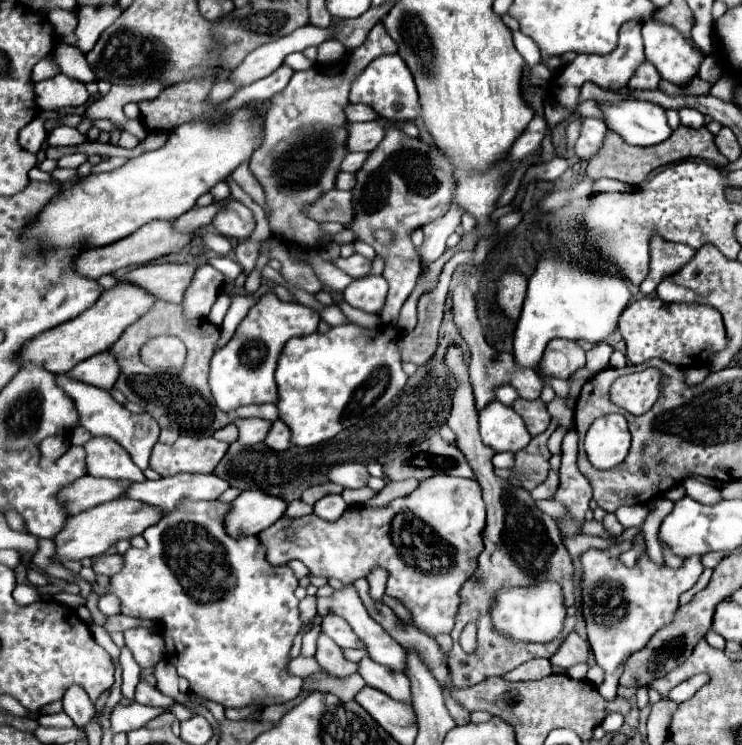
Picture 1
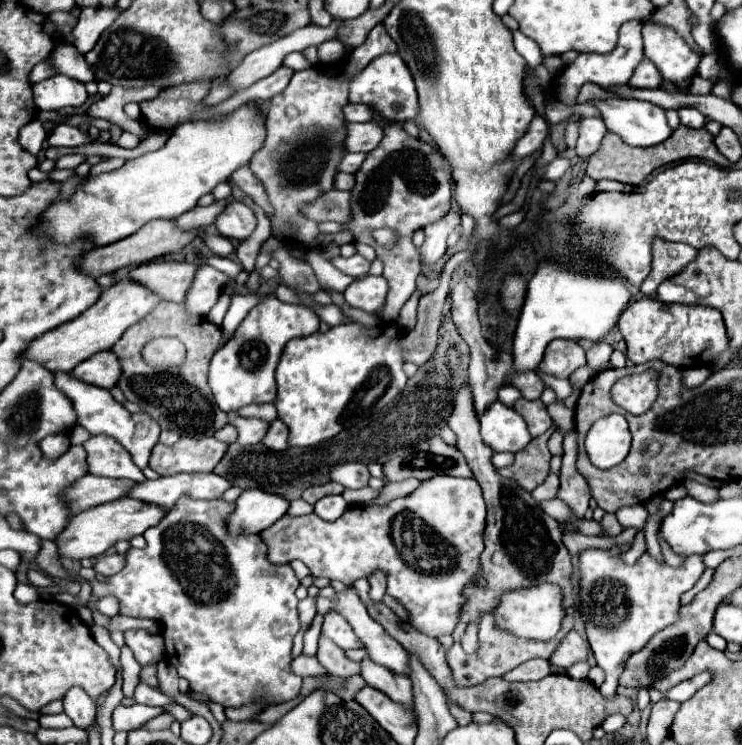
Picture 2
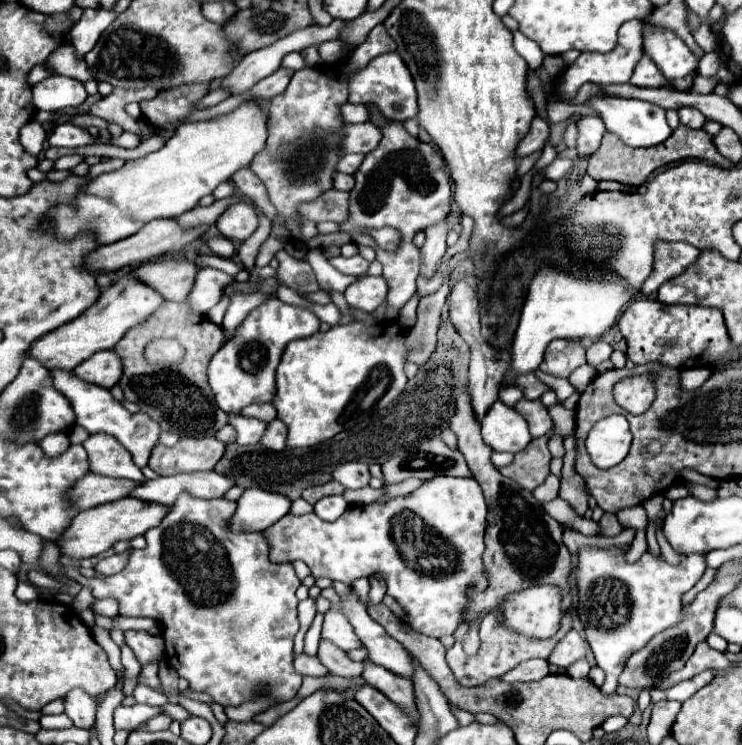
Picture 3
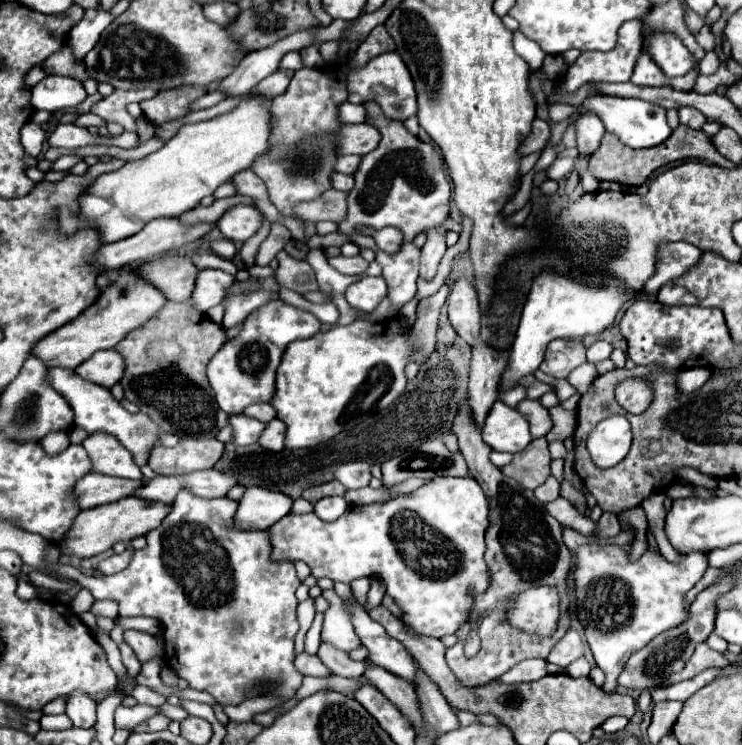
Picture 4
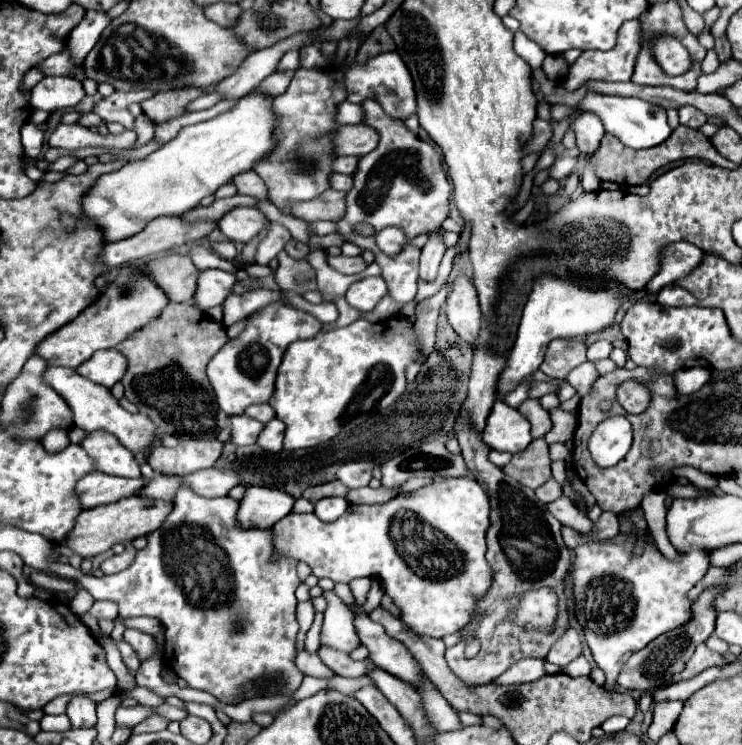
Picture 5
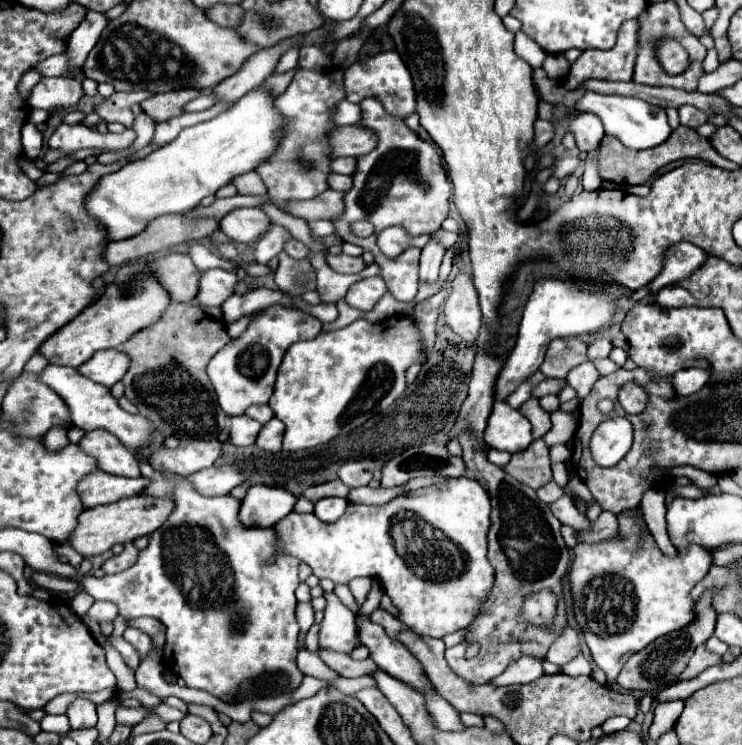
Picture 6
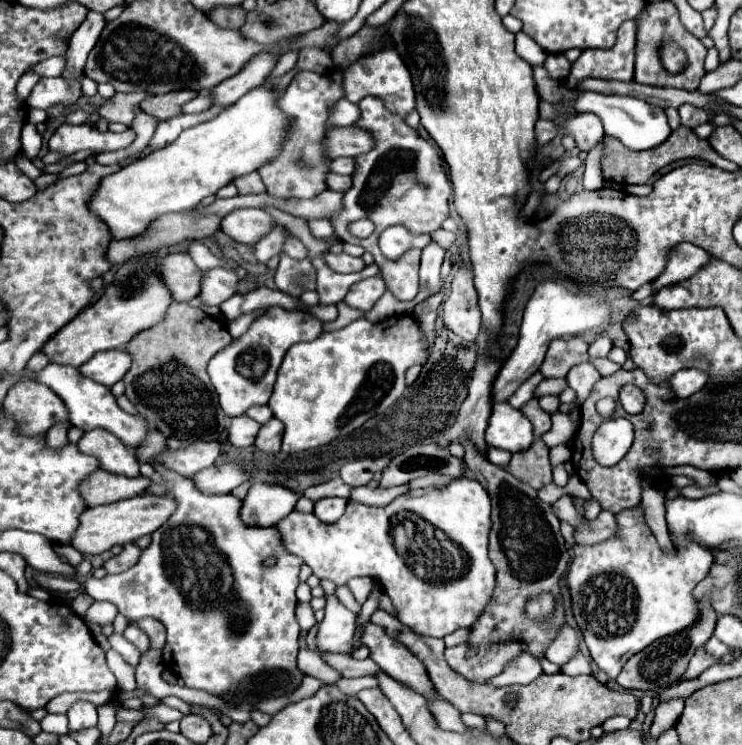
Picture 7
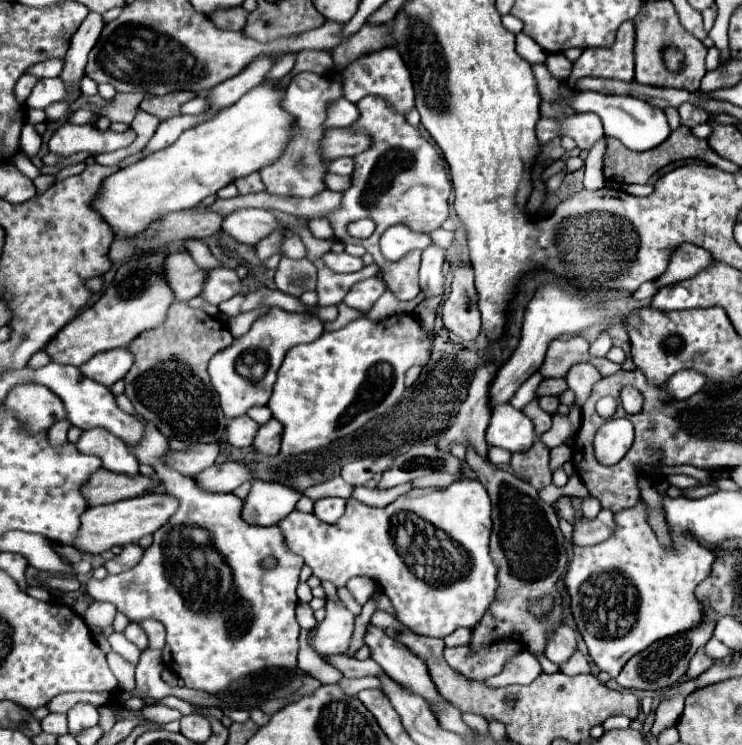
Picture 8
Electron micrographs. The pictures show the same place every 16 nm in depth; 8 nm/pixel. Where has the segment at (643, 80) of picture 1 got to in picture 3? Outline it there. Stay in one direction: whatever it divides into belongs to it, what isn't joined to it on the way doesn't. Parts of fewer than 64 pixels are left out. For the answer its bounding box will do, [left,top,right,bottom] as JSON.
[630,56,664,88]

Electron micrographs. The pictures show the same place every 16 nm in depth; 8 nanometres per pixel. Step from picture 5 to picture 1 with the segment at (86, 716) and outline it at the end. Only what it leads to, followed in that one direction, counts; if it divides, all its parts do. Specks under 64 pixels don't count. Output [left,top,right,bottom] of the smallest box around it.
[62,684,94,726]

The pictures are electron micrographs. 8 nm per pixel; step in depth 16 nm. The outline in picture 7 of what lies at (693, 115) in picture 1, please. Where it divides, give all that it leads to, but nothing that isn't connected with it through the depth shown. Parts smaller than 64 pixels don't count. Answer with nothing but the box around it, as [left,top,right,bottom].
[678,104,710,128]

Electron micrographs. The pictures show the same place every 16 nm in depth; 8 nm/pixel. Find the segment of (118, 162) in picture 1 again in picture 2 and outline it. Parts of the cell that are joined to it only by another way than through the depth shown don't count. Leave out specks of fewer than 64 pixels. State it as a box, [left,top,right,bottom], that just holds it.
[90,158,126,174]

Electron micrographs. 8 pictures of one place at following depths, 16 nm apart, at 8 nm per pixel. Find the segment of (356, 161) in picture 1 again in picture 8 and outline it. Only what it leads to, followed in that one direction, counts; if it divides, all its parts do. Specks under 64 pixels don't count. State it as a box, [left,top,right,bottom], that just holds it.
[328,158,354,174]

